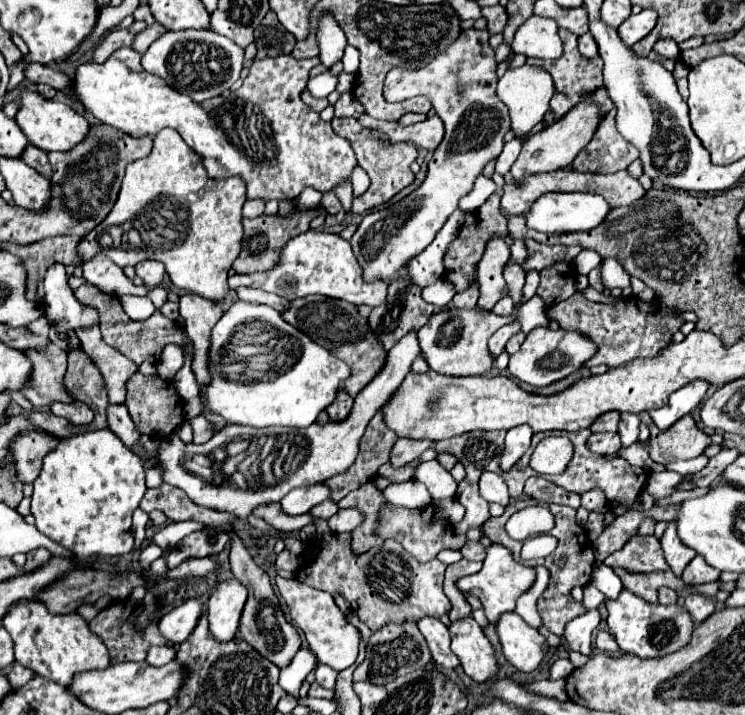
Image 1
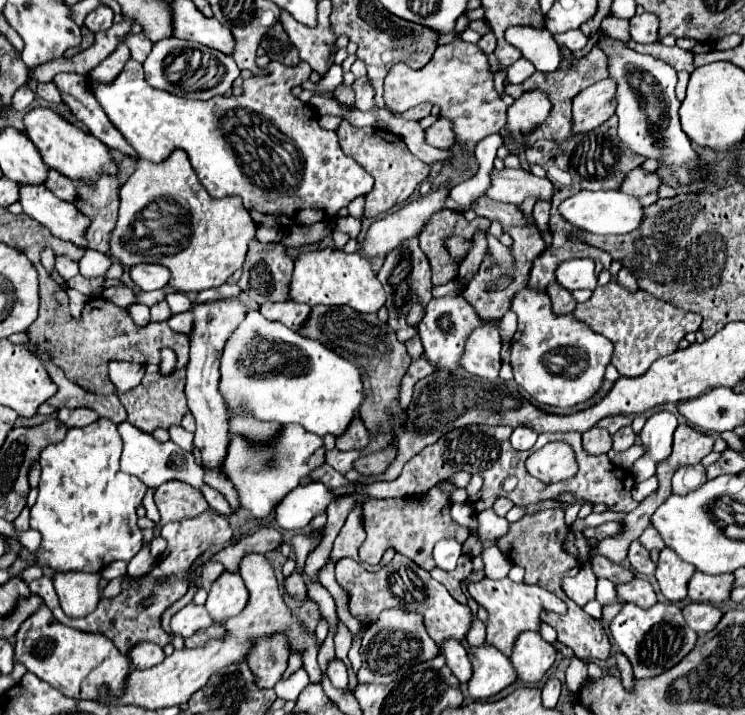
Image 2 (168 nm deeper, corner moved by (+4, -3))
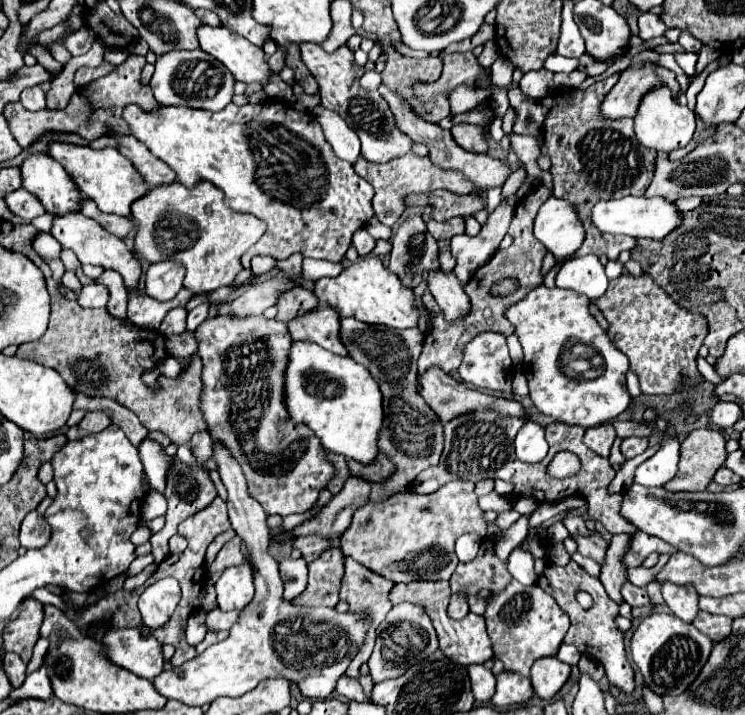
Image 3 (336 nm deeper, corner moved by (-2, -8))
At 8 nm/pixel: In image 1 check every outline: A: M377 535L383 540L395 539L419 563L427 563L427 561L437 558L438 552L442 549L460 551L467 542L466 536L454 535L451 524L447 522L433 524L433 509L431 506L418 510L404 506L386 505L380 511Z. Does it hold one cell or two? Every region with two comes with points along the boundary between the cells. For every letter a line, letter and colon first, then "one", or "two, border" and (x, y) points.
A: one

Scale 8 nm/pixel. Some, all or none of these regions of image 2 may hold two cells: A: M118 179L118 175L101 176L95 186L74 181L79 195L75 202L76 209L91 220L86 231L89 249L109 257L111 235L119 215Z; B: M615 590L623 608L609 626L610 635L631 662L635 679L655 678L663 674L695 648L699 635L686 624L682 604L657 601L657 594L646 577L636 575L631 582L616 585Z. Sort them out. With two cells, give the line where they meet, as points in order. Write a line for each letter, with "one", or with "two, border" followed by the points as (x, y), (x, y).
A: one
B: two, border (657, 602), (647, 608), (640, 607), (631, 602), (623, 603)

